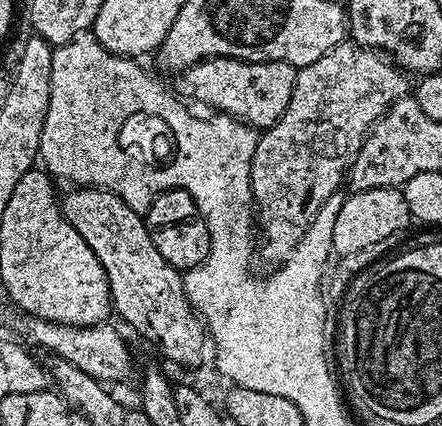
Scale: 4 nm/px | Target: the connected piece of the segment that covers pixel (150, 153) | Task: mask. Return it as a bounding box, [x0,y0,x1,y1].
[39,31,345,396]

